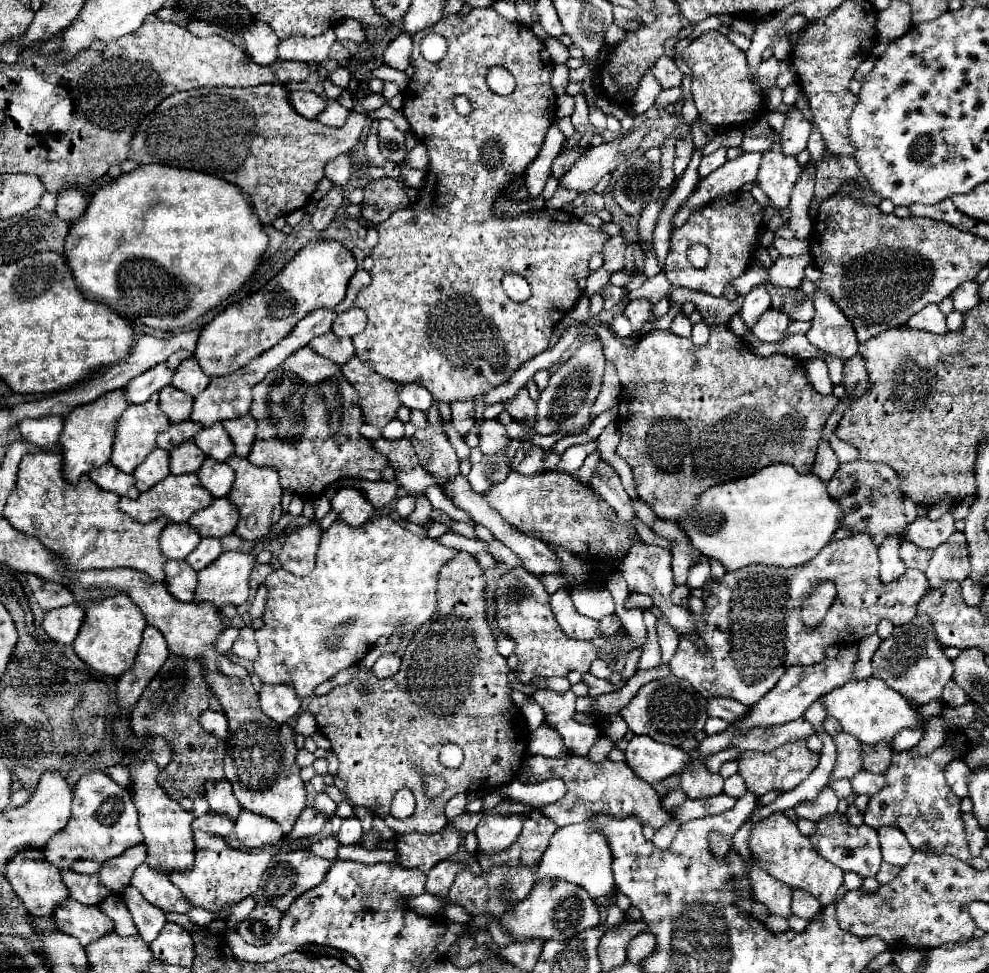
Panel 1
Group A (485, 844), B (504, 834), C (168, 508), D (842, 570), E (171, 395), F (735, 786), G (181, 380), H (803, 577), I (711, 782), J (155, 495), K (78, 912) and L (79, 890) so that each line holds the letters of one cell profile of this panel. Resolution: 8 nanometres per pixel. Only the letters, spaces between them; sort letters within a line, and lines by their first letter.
A B
C J
D H
E
F
G
I
K
L

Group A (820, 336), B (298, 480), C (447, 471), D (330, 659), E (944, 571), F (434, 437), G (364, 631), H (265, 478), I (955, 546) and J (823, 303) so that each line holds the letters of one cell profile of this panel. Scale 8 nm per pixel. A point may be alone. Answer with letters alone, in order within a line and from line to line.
A J
B
C F
D G
E I
H

